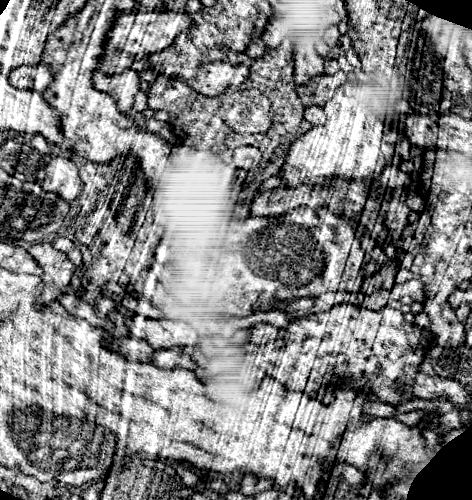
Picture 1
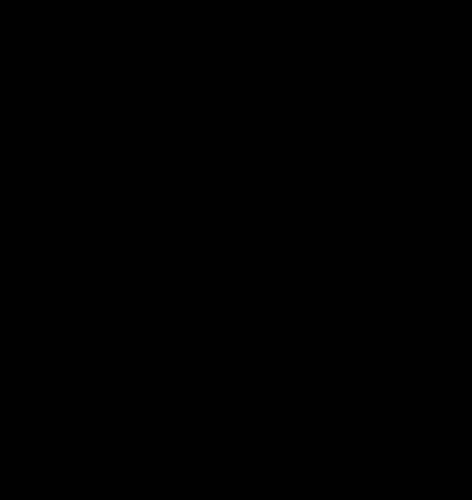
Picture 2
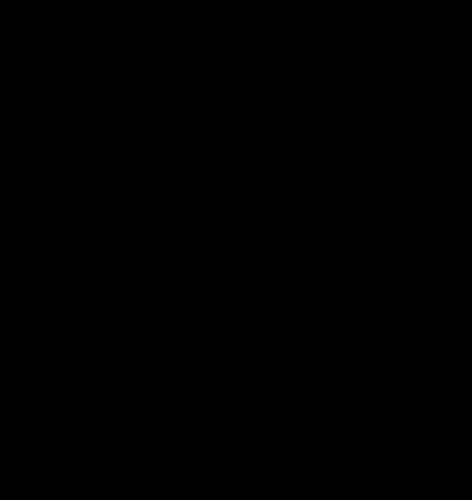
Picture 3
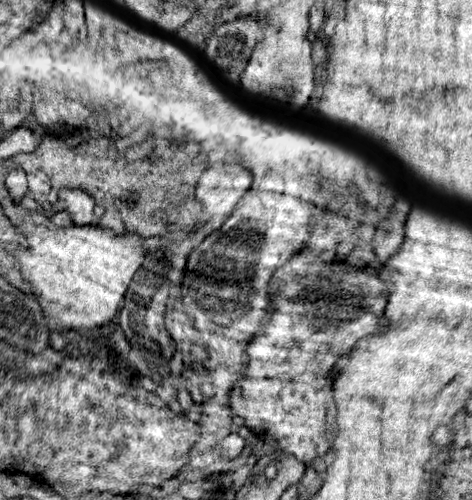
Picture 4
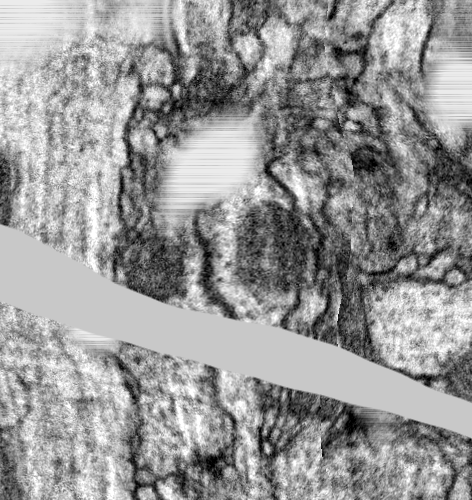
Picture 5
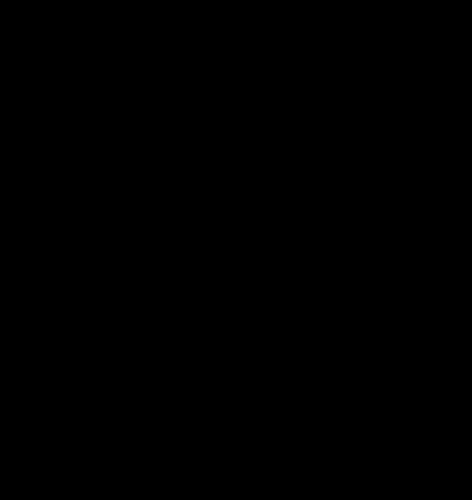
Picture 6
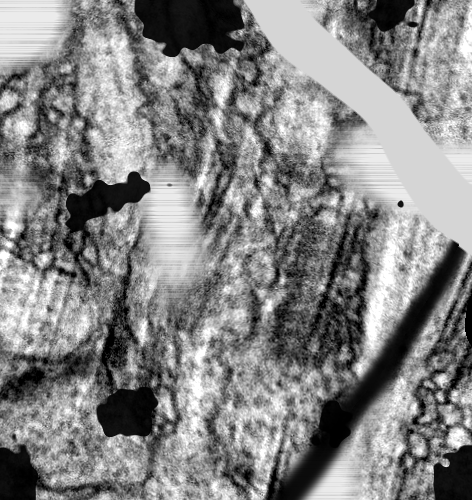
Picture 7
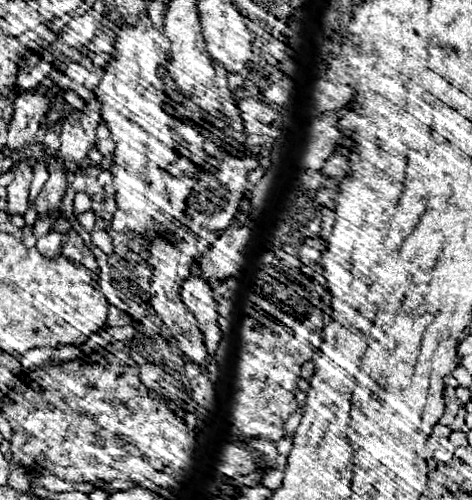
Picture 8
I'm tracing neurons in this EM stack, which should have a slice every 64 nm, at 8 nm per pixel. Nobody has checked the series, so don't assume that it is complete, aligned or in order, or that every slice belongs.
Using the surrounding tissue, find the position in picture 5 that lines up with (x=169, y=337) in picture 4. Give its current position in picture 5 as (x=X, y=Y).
(x=320, y=321)

